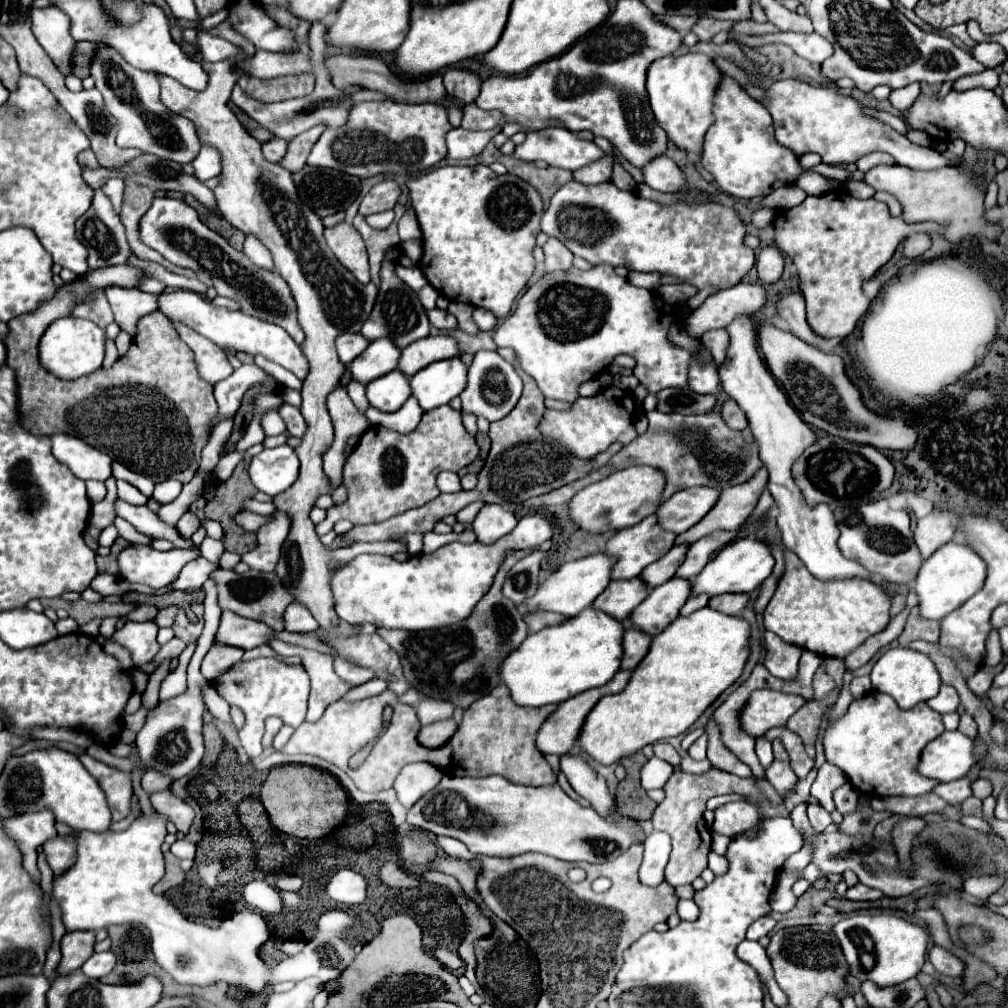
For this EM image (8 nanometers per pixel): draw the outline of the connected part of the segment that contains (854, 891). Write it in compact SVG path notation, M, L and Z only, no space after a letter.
M858 883L858 885L850 887L844 897L850 899L850 901L876 901L876 899L882 897L882 893L876 891L876 889L870 889L870 887L862 885L862 883Z

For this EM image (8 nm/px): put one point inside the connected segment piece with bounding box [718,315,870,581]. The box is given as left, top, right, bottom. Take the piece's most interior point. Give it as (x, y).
(811, 532)

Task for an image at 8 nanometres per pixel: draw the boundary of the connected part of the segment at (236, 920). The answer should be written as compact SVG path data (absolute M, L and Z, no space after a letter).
M156 813L152 817L144 815L142 819L136 819L122 833L80 833L76 863L62 875L54 877L52 883L52 897L62 909L66 931L98 931L116 923L143 925L150 931L156 963L170 973L176 983L198 987L228 983L246 993L260 993L266 985L299 982L308 977L318 977L326 983L338 979L338 975L352 963L354 949L350 949L344 939L346 931L352 929L354 919L346 911L322 913L316 923L314 939L308 941L298 955L288 956L274 967L268 967L256 955L258 945L270 937L260 913L244 909L226 919L218 929L188 921L170 899L152 893L152 887L164 875L160 845L168 833L166 821L164 815Z

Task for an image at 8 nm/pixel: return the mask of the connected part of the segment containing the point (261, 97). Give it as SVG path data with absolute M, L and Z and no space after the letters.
M306 71L304 75L284 75L278 79L252 79L244 75L238 79L238 85L260 103L274 103L308 95L314 89L314 73Z

